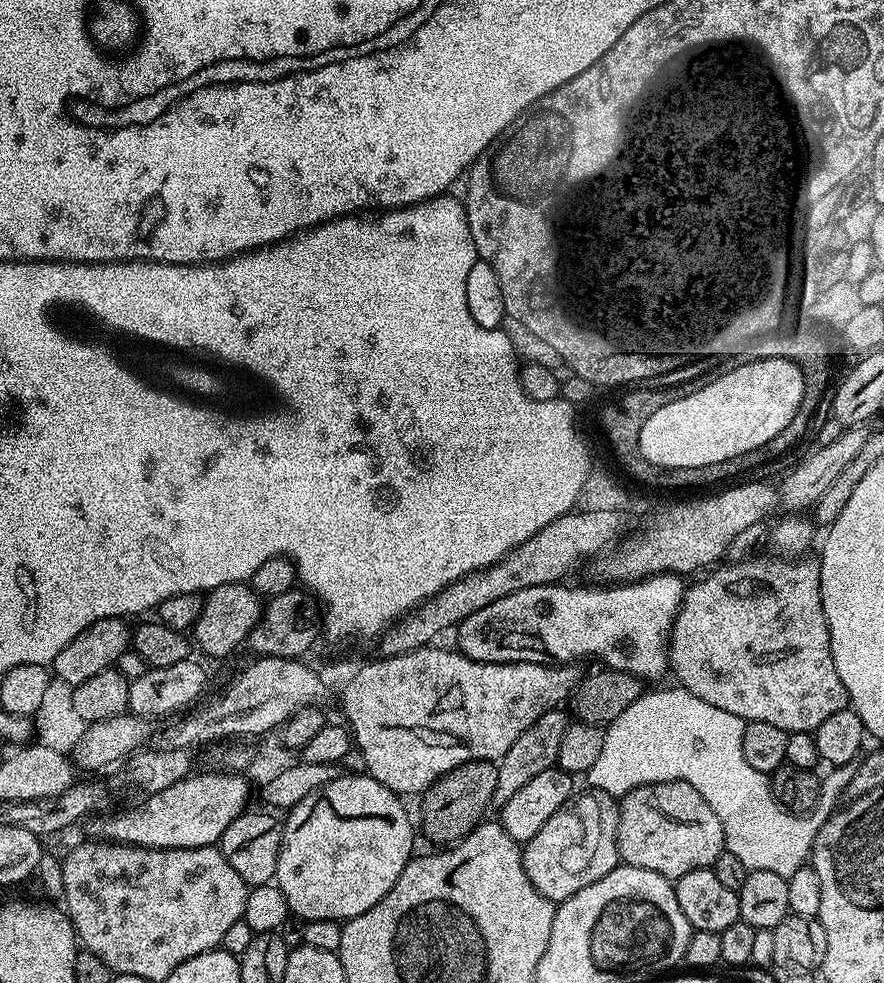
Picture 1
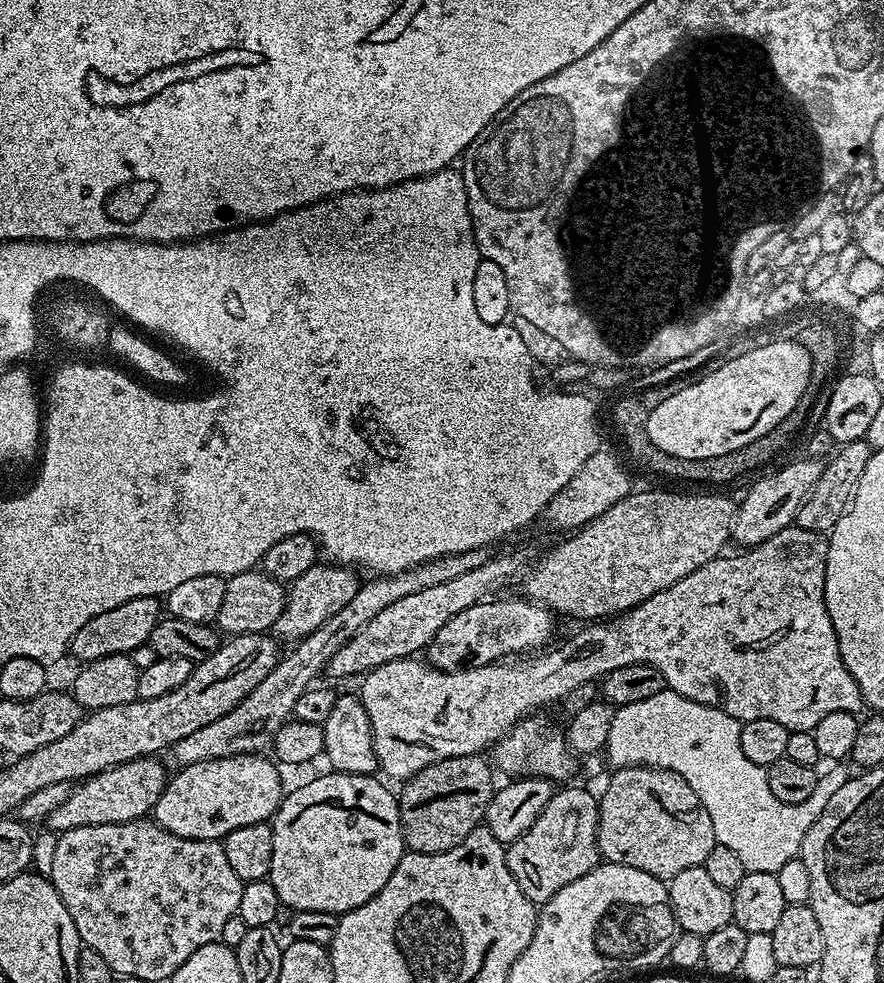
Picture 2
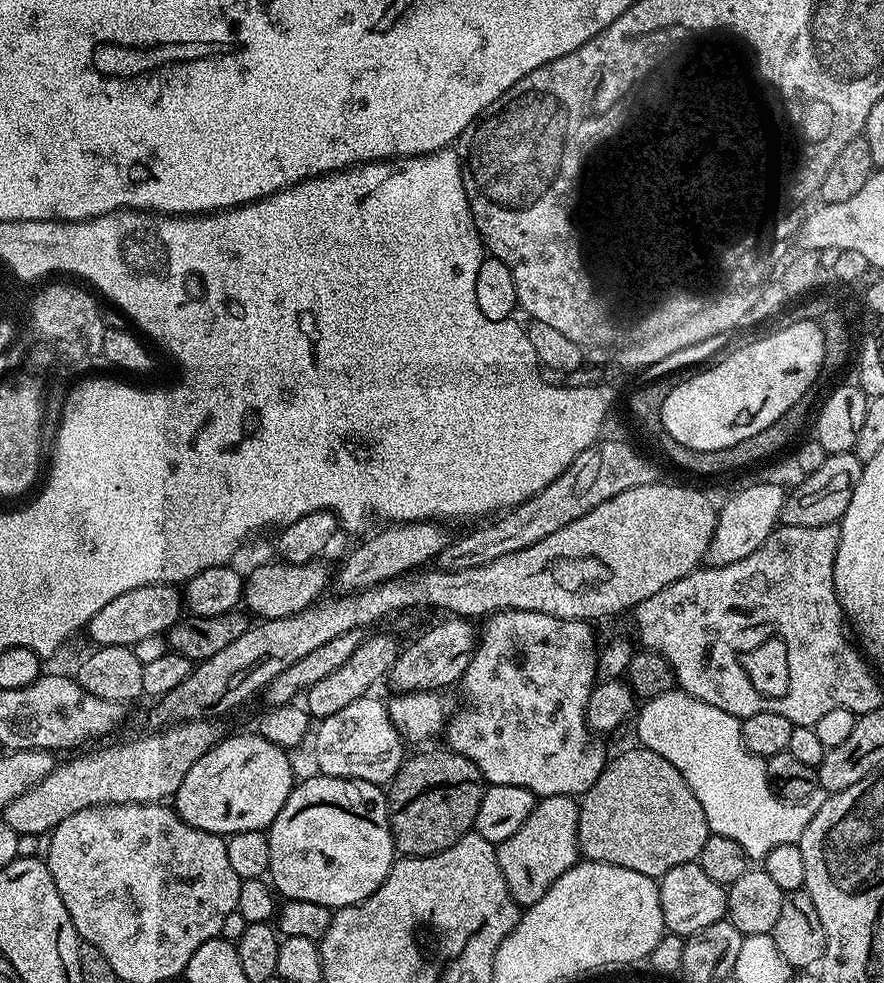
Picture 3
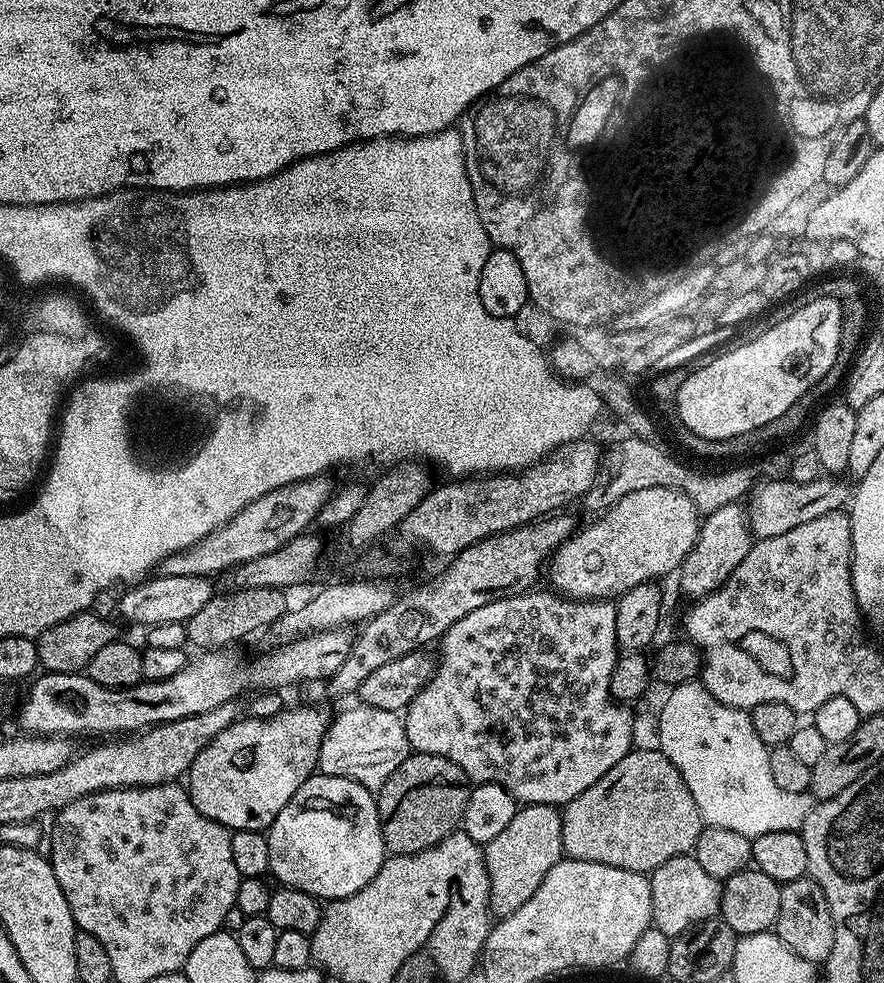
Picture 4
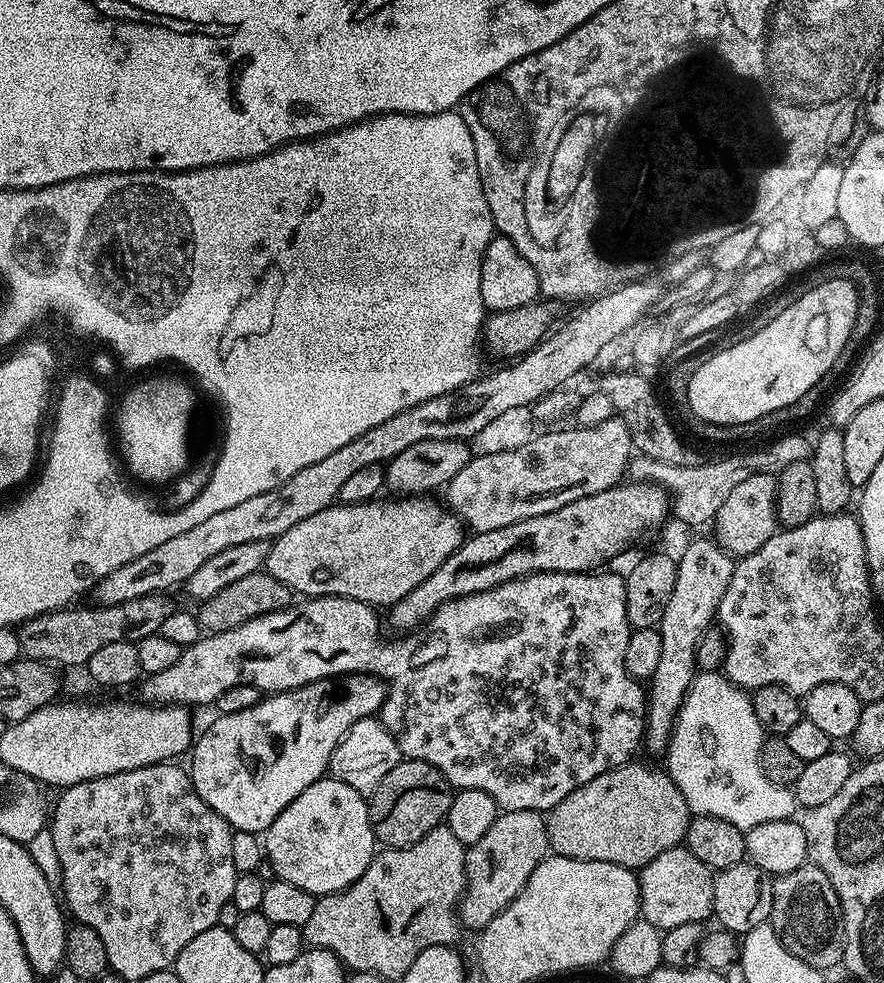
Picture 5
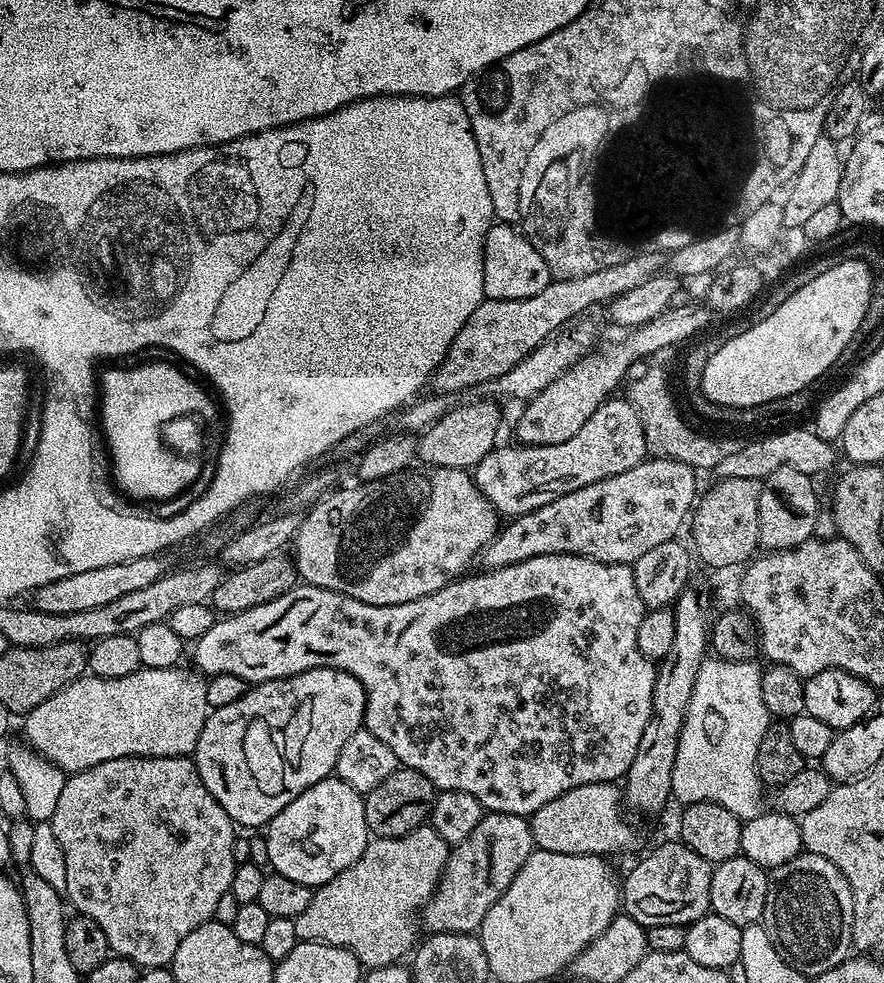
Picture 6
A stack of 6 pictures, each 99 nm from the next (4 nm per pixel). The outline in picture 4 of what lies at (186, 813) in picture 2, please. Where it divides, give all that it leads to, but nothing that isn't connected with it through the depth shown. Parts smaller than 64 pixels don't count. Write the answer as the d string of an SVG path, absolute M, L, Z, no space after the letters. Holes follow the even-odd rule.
M285 707L284 711L268 720L241 718L222 734L218 734L194 758L186 773L188 796L196 809L206 818L218 822L232 832L256 831L263 833L278 818L282 806L294 798L294 794L317 771L320 763L320 747L330 723L329 713L320 708Z

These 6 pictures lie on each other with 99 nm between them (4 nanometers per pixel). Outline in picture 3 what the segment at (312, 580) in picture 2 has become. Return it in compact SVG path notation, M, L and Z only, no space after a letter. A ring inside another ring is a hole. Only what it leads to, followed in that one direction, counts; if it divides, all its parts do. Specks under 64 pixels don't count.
M413 520L410 524L393 523L384 526L381 532L373 534L369 540L364 540L344 560L344 565L334 572L334 588L340 594L360 592L364 588L373 588L396 576L403 576L413 570L423 569L435 561L437 554L444 549L445 525L430 520Z

